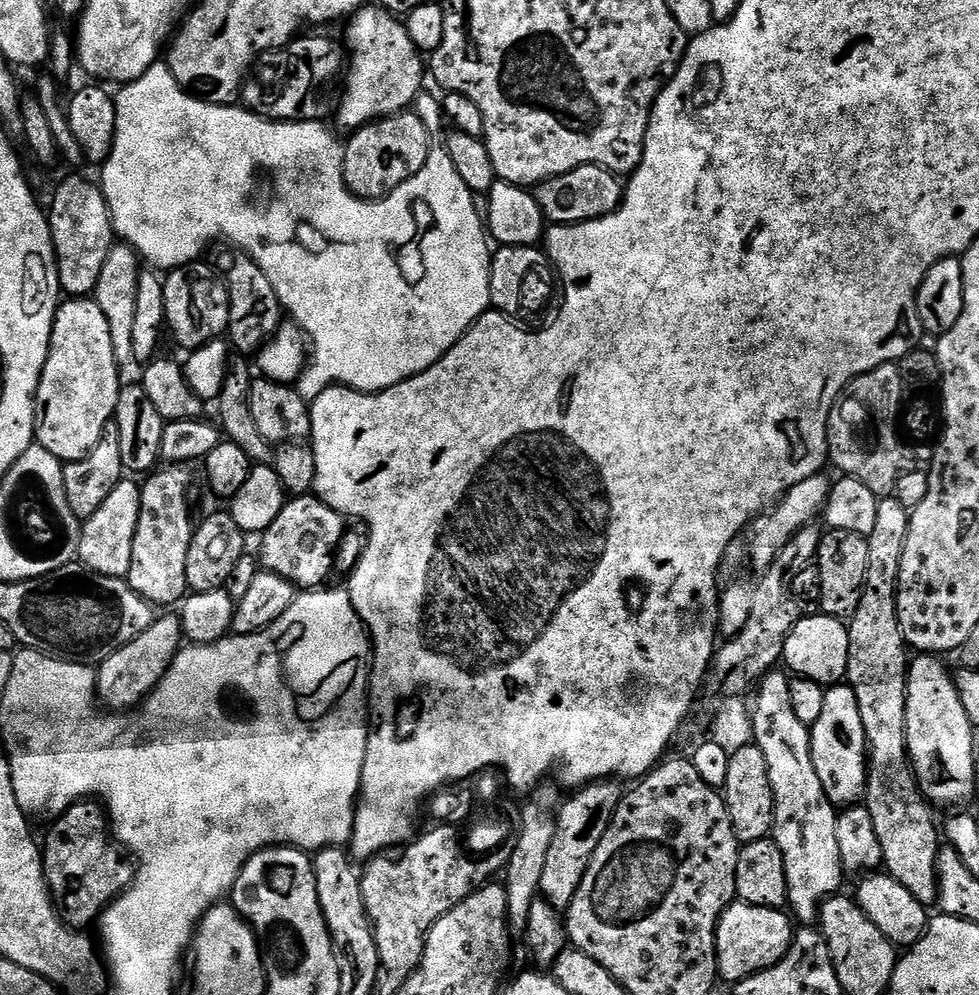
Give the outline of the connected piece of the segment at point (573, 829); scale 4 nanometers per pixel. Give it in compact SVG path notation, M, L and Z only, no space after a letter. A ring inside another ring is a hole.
M612 778L597 780L595 784L585 784L573 791L568 801L559 805L556 814L554 842L550 842L550 851L546 853L546 867L542 870L542 882L539 895L548 899L552 908L566 910L574 902L582 878L586 872L608 827L612 825L612 813L620 805L622 788Z

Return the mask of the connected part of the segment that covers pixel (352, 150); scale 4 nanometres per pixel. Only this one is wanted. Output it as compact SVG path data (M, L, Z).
M405 110L396 112L393 116L383 116L381 120L374 120L371 124L364 124L361 128L355 129L348 140L348 145L343 145L342 156L344 152L344 168L342 164L342 184L351 192L360 197L361 200L382 200L389 196L402 182L406 182L422 166L428 164L428 155L434 147L434 140L428 133L428 128L424 125L424 120L420 116L415 116L415 111Z

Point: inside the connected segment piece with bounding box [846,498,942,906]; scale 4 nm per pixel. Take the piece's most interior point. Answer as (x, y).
(908, 837)

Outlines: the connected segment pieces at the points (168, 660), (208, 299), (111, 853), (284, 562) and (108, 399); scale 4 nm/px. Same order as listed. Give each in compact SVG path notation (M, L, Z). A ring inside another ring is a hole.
M157 615L145 632L138 634L138 638L134 638L126 646L122 646L122 650L110 654L110 658L103 660L95 669L99 703L116 714L132 710L128 708L139 709L163 680L168 667L176 661L177 654L185 644L184 626L179 615Z
M193 262L182 268L173 268L163 277L164 297L166 298L166 328L184 350L200 348L203 344L210 344L219 340L228 331L230 322L230 298L228 286L215 271L212 272L204 262Z
M95 799L80 800L71 804L62 815L55 817L48 828L48 837L42 840L44 877L48 883L48 893L60 919L73 930L88 930L99 921L103 911L132 885L136 876L136 864L131 856L116 843L108 813Z
M315 495L298 496L289 499L285 503L284 509L270 522L270 526L263 529L264 537L260 540L260 552L258 560L267 571L274 575L280 575L292 585L300 590L320 590L325 587L328 575L332 572L332 567L336 564L336 551L340 548L340 543L344 540L345 517L339 512L335 512L330 506L326 506Z
M92 298L65 299L56 310L46 366L36 391L35 443L50 450L50 454L57 456L61 462L89 456L94 446L98 446L105 426L115 417L122 387L120 372L122 368L116 363L114 342L110 342L110 325L106 323L106 314L102 314L102 306L98 306Z

